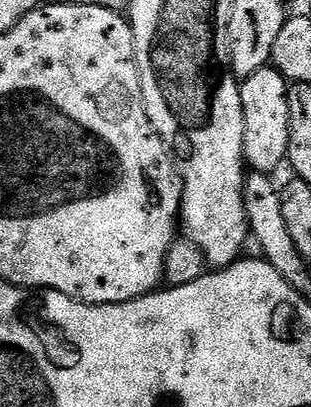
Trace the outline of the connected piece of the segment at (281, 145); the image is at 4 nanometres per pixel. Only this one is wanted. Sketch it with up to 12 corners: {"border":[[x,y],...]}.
{"border":[[287,79],[239,82],[243,161],[271,176],[289,138]]}

